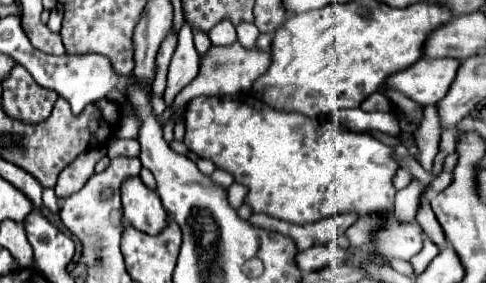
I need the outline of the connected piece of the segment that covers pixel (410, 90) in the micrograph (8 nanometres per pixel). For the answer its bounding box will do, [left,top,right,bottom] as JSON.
[380,58,460,106]

